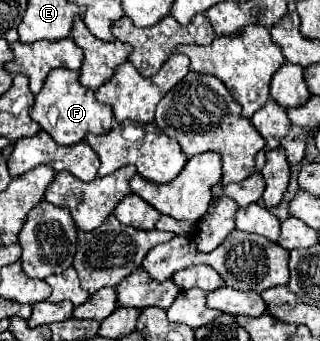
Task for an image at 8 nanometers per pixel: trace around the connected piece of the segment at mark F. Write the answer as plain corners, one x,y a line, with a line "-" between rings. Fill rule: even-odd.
54,68
46,76
44,86
36,94
36,100
30,108
30,116
62,146
82,142
88,132
106,134
116,124
112,108
108,108
108,104
100,104
94,92
78,82
78,72
68,70
68,68

